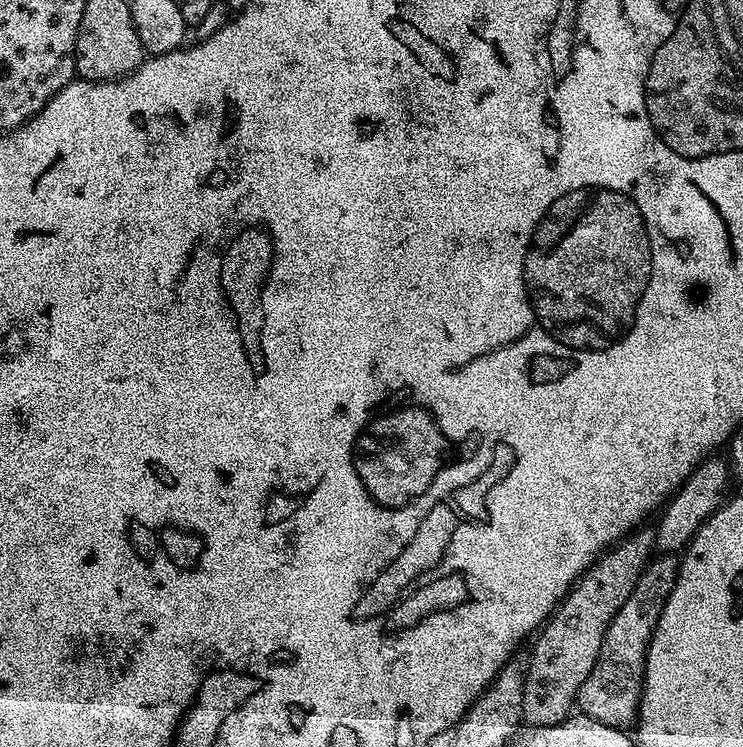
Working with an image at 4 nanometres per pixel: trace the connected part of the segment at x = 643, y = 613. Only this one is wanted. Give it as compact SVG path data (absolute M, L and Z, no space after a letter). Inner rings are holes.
M660 554L656 557L638 578L630 598L626 598L618 614L614 614L604 635L602 650L594 662L594 670L590 670L586 682L582 682L580 693L576 695L579 711L598 722L606 722L606 726L627 729L640 710L640 691L644 685L648 643L652 641L652 631L656 629L662 614L664 599L670 590L674 590L680 569L680 561L675 555Z

